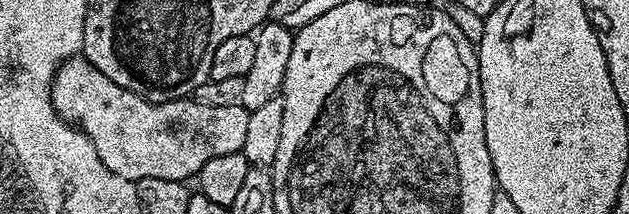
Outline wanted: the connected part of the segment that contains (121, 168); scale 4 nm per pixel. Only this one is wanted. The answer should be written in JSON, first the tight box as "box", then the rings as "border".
{"box":[50,56,251,183],"border":[[[81,56],[62,63],[50,86],[50,99],[56,113],[77,124],[88,140],[92,140],[100,160],[104,160],[104,168],[132,183],[145,178],[186,182],[182,170],[194,166],[194,162],[186,162],[186,150],[194,154],[194,142],[198,142],[198,155],[204,160],[239,153],[251,113],[239,104],[238,118],[230,118],[234,126],[230,130],[222,126],[222,138],[198,138],[198,122],[206,118],[204,104],[190,98],[145,102],[140,96],[112,84],[104,72],[92,68],[89,60]]]}

